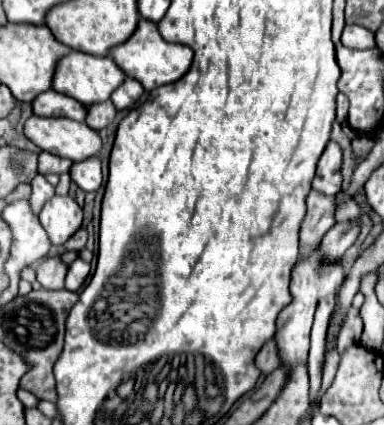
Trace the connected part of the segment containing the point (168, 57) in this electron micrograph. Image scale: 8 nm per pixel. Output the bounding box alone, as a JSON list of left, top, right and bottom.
[109,18,193,92]

